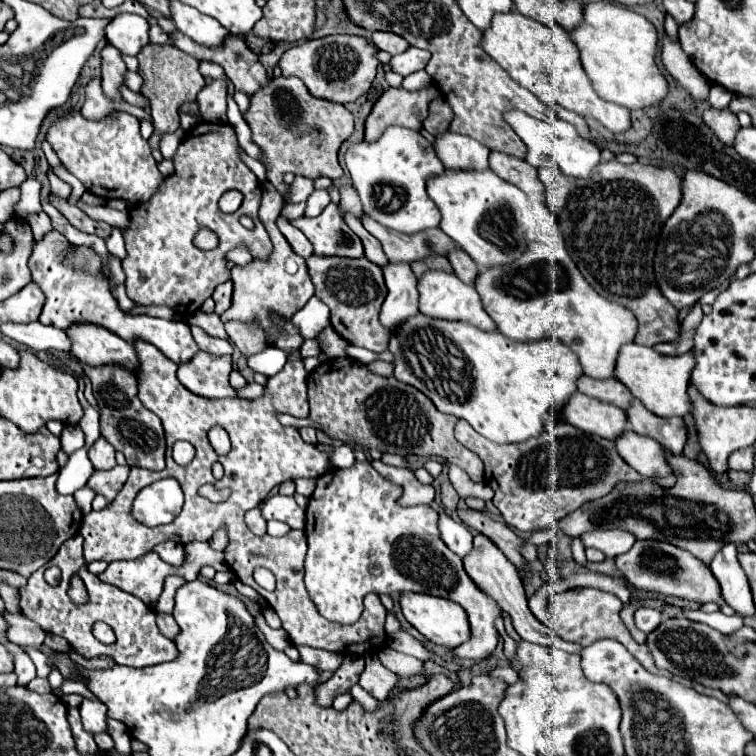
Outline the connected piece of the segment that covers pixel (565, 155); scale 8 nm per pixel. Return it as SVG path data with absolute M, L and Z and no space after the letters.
M513 110L505 114L505 120L511 124L511 128L521 136L521 140L527 146L527 162L533 164L535 168L543 168L549 166L551 162L557 164L561 168L561 172L565 176L573 176L573 178L589 178L591 172L595 170L595 166L599 166L601 162L601 150L597 144L593 144L587 138L581 138L575 128L563 120L555 120L555 124L543 122L543 120L535 120L531 116L527 116L525 112Z

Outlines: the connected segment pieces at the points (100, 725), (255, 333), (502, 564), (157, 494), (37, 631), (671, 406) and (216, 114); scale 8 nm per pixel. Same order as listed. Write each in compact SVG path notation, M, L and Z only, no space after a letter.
M83 700L83 704L79 706L81 710L81 720L83 720L83 728L87 732L95 734L103 734L107 732L107 706L99 700Z
M225 322L225 330L243 356L253 356L267 348L267 334L259 326L241 326L241 322Z
M477 534L475 540L473 540L473 552L463 560L465 564L465 570L467 574L471 576L471 580L483 588L487 594L491 594L497 604L501 606L503 612L507 612L513 620L513 626L517 630L517 634L527 640L527 642L533 642L533 644L543 644L543 646L553 646L553 648L559 648L563 652L581 652L583 646L579 644L573 644L573 642L567 642L563 638L559 638L549 626L545 626L541 620L537 620L529 606L527 606L527 596L525 596L525 590L523 590L523 584L519 580L519 572L515 568L513 562L509 562L507 556L501 554L501 550L495 546L495 542L491 542L489 538L485 538L485 534Z
M175 478L159 480L139 492L133 502L133 514L145 526L169 524L181 512L183 490Z
M5 612L5 620L9 622L7 638L11 642L17 642L19 646L35 648L35 650L43 646L45 632L35 622L31 622L29 618L23 618L21 614L11 614L11 612Z
M625 344L617 356L615 376L653 414L663 416L663 418L665 416L667 418L687 416L687 414L691 414L691 400L687 394L687 386L689 386L689 376L691 376L693 366L695 366L695 356L691 352L685 352L681 356L663 356L647 346Z
M213 80L211 84L207 84L199 96L197 96L197 104L199 104L199 112L203 120L209 122L227 122L227 84L221 80Z

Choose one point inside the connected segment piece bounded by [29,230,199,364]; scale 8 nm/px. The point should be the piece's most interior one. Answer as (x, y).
(71, 297)

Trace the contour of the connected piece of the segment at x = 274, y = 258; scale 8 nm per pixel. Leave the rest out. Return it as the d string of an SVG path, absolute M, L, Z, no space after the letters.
M265 182L263 184L263 200L261 200L261 208L259 208L259 220L263 222L265 230L269 232L271 236L271 242L273 242L273 254L267 262L261 262L261 260L253 260L249 266L233 266L231 268L231 278L233 278L233 284L235 284L235 290L233 290L233 302L231 302L231 308L221 316L221 320L241 320L241 322L251 322L251 320L259 320L259 324L267 330L269 334L269 340L273 346L277 348L283 348L287 354L291 350L299 350L303 338L299 336L297 328L287 322L285 328L287 328L287 336L281 336L277 332L277 328L271 324L269 320L269 310L275 310L279 312L281 316L285 316L287 320L299 310L305 306L305 302L313 296L315 288L313 288L313 282L311 282L311 276L307 274L307 262L305 258L301 258L299 254L293 252L293 248L289 246L287 238L279 232L277 228L277 218L281 214L281 208L283 208L283 200L279 196L279 192L269 184Z

